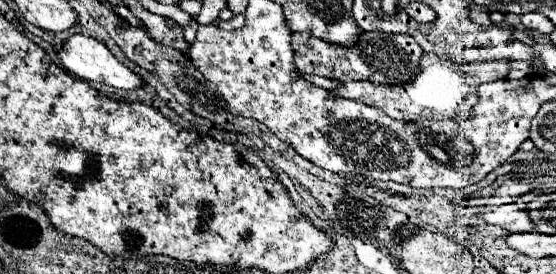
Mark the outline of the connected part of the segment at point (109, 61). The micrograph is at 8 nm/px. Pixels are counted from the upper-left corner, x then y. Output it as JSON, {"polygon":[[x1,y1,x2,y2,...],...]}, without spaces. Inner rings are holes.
{"polygon":[[74,34,68,42,64,42,62,52,58,54,62,60,64,70,68,70,72,76,86,80,86,82,104,82,110,84,114,88,122,88,122,90,136,90,140,86,144,86,144,80,134,74,130,68,126,68,122,62,118,62,112,52,98,40,90,38,90,36,82,36,82,34]]}

